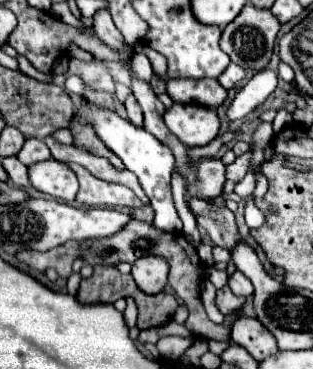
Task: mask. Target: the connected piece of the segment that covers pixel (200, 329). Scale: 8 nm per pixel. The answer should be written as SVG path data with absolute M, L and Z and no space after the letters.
M132 220L132 222L128 222L128 226L124 226L124 230L116 232L110 238L94 240L92 248L82 250L82 258L90 266L96 266L96 264L116 266L120 262L130 262L132 264L140 256L146 256L146 254L156 254L156 256L162 256L164 260L168 260L168 264L170 264L170 286L174 288L174 292L184 300L184 304L190 310L190 316L188 316L188 320L186 320L184 326L194 336L200 336L200 338L206 338L206 340L224 340L224 342L230 342L230 326L238 318L238 314L236 312L226 314L226 318L224 318L222 324L214 324L214 322L208 320L208 316L204 312L202 298L200 298L200 286L202 286L202 280L204 280L202 274L200 274L202 260L198 256L198 250L184 238L184 234L174 234L174 238L172 238L170 234L152 228L152 224L148 224L148 222Z

